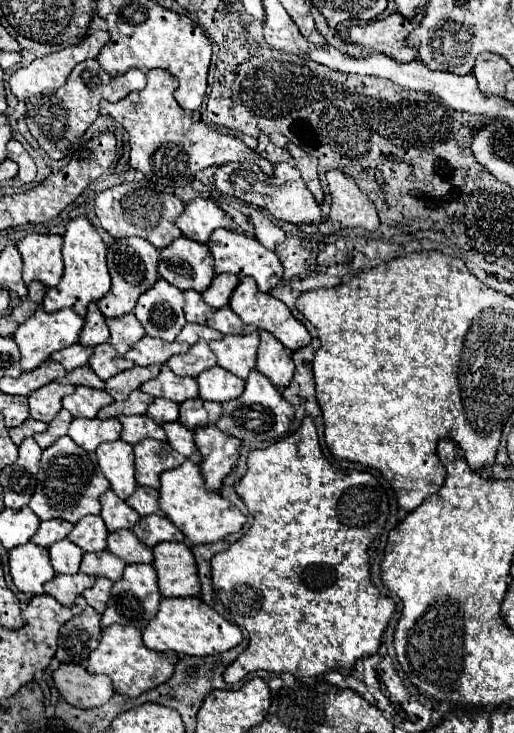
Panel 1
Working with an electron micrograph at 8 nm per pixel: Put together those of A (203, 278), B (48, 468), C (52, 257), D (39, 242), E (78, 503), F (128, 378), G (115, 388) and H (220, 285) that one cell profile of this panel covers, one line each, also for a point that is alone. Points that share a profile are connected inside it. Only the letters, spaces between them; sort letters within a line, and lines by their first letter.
A
B E
C D
F G
H

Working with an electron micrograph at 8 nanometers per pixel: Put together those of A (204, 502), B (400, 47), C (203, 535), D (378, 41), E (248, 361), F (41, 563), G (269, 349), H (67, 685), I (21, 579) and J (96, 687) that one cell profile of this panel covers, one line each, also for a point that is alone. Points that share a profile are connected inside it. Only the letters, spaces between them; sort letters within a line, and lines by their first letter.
A C
B D
E
F I
G
H J

